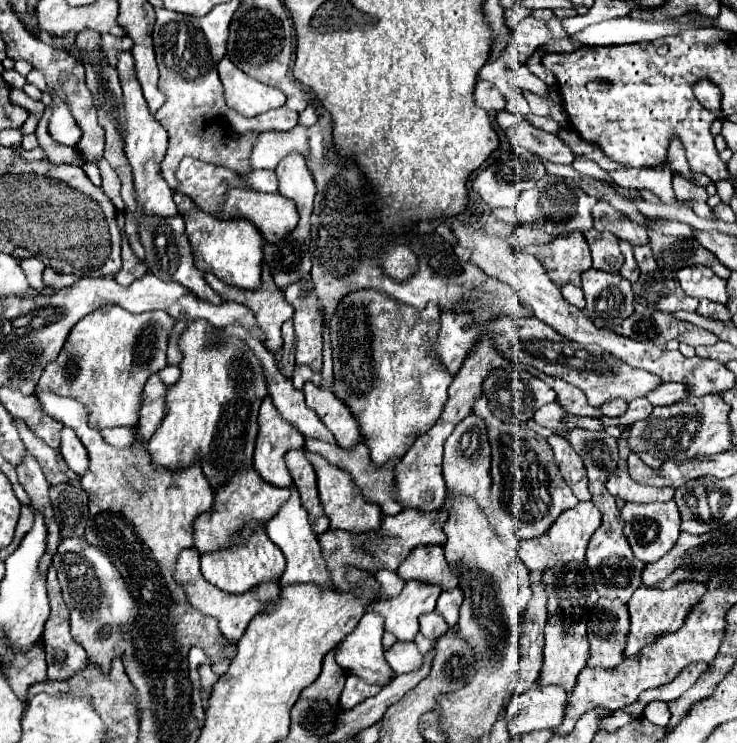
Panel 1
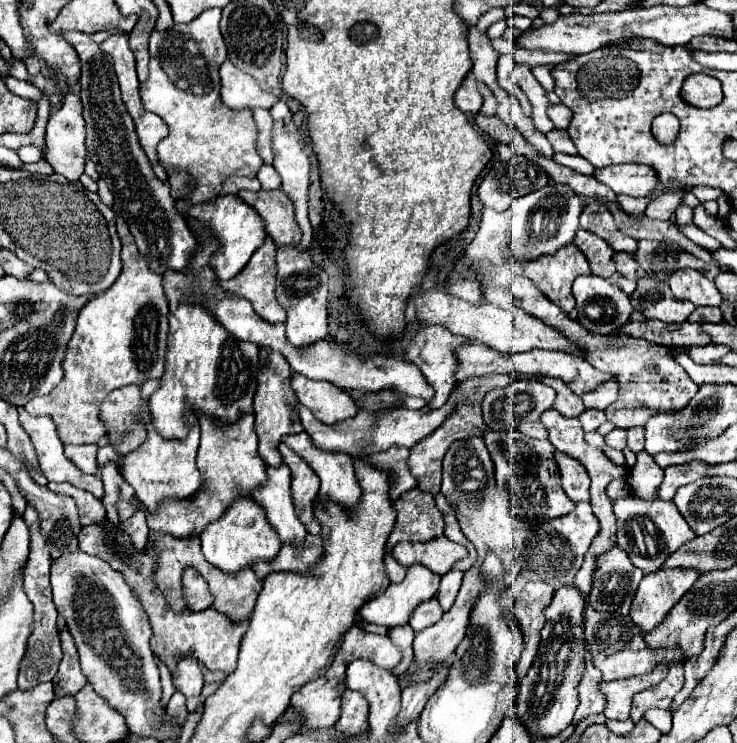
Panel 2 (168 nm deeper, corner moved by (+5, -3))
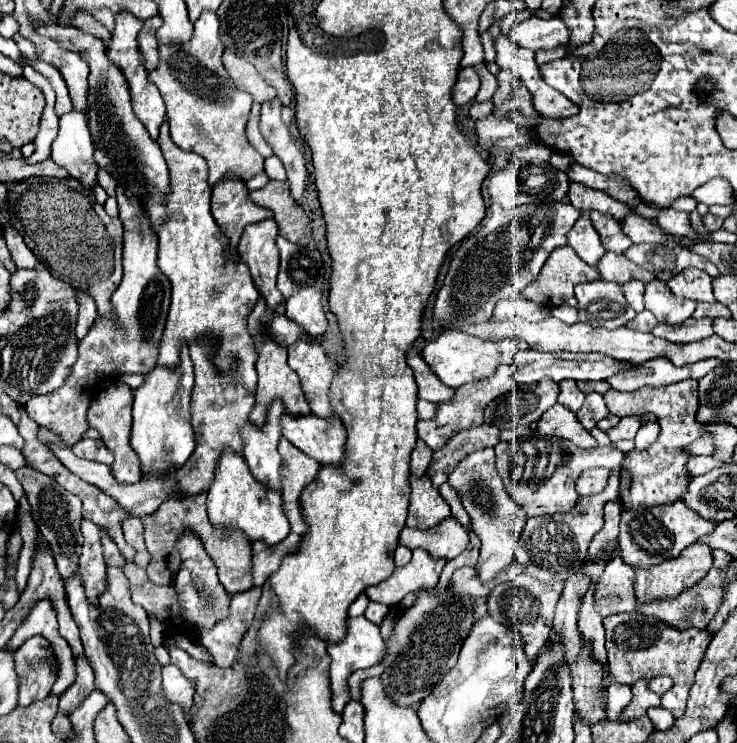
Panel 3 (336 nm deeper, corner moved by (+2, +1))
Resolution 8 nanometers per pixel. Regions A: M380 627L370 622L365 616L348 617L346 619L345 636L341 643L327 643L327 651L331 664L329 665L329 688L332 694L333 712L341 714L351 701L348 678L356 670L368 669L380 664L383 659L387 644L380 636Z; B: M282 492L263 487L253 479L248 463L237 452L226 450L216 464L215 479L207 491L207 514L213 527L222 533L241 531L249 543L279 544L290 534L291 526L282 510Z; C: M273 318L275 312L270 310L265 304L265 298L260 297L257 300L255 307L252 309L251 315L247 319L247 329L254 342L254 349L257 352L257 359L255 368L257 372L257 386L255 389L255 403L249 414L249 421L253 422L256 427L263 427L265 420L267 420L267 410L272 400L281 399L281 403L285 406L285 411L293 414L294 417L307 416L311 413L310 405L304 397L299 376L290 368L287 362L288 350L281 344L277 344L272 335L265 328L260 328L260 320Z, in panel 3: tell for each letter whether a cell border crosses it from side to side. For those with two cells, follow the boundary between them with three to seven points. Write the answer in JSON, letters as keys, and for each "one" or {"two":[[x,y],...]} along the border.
{"A":"one","B":"one","C":"one"}

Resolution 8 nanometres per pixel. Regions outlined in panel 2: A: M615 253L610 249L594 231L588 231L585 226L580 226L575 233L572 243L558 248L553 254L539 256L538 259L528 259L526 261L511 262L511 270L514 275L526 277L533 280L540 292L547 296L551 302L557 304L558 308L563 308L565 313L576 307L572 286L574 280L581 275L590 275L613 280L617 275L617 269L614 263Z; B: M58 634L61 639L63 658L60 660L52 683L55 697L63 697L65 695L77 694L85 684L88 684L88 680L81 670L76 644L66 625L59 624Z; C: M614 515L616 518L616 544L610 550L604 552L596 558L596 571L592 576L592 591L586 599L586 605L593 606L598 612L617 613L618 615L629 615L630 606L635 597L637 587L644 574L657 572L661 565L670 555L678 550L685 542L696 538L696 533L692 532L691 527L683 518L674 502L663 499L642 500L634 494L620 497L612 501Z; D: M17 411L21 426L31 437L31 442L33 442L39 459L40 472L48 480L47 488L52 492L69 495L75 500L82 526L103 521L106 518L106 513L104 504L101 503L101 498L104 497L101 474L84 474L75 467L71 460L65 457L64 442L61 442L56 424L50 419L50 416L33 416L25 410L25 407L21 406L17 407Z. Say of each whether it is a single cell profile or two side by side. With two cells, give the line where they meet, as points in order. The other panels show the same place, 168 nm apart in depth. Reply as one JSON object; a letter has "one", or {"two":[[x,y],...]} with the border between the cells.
{"A":{"two":[[571,243],[584,255],[591,272]]},"B":"one","C":{"two":[[616,542],[626,553],[630,561],[644,573]]},"D":{"two":[[48,481],[68,481],[80,489],[90,491],[100,499]]}}

